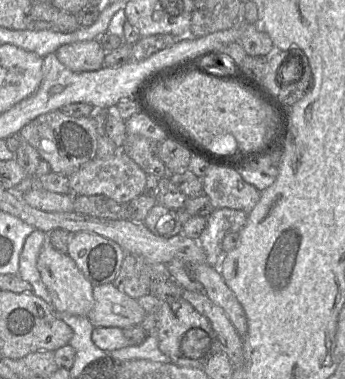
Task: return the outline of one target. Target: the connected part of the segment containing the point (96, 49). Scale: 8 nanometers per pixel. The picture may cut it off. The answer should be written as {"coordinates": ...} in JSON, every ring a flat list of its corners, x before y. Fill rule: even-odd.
{"coordinates":[[98,40,65,44,56,51,58,60,73,72,97,71,104,66,105,50]]}

